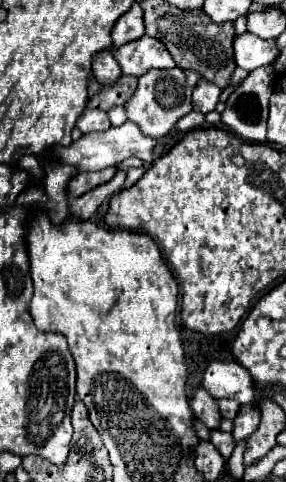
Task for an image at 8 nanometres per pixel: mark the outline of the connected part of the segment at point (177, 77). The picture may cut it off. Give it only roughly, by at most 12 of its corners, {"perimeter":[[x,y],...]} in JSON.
{"perimeter":[[148,70],[124,102],[130,122],[164,138],[192,110],[184,72]]}

